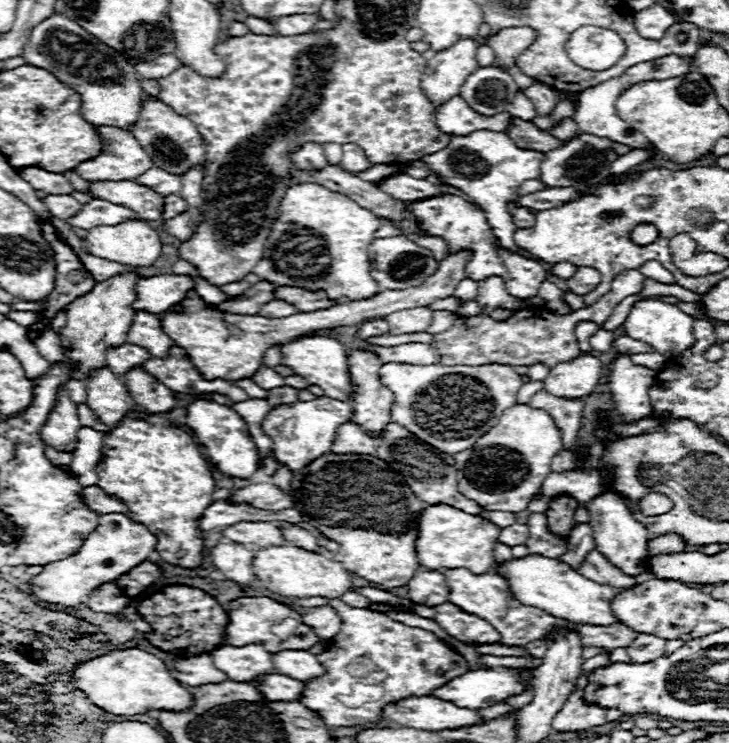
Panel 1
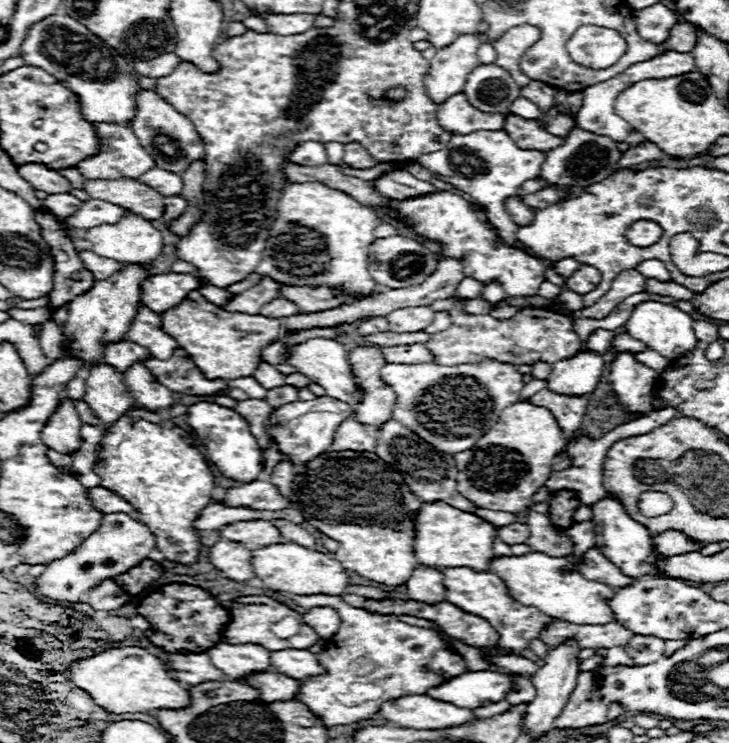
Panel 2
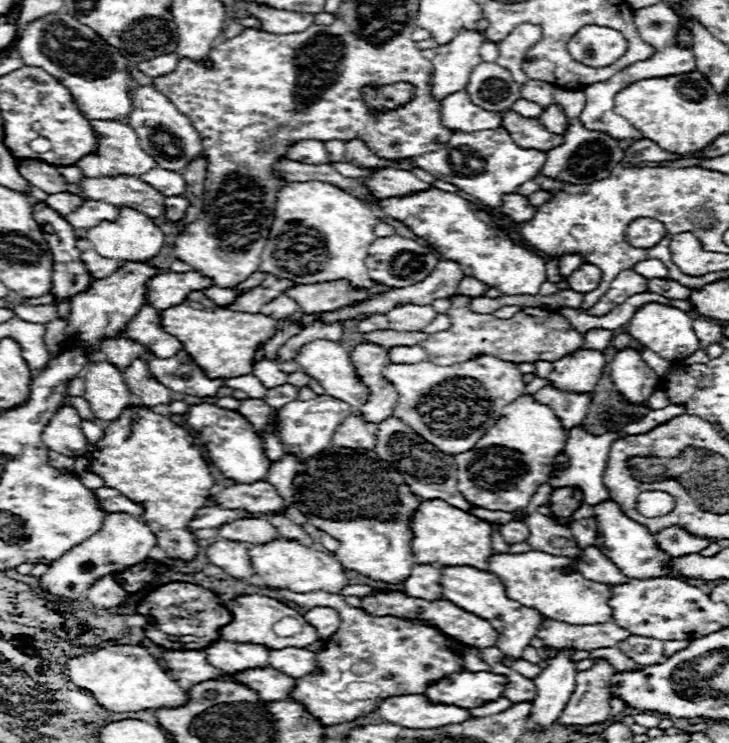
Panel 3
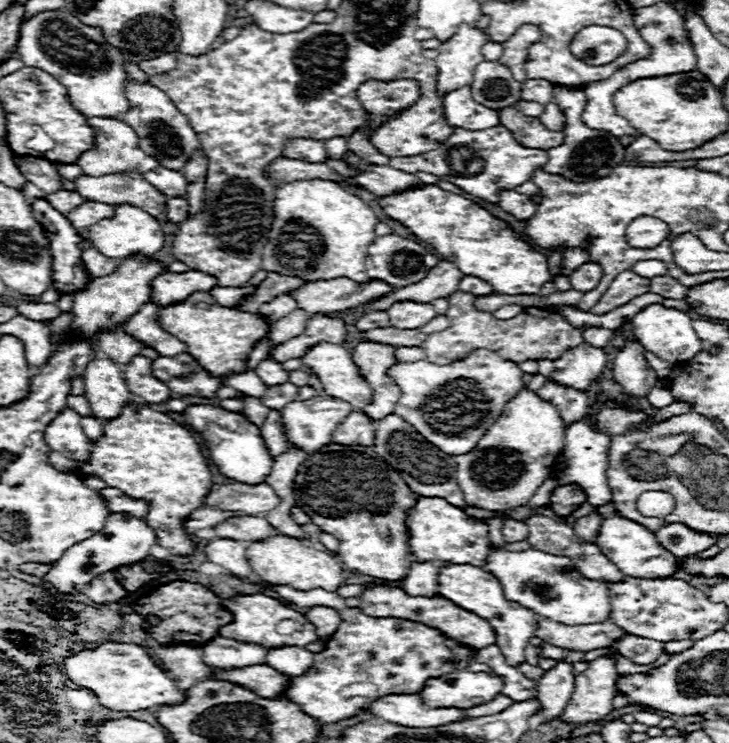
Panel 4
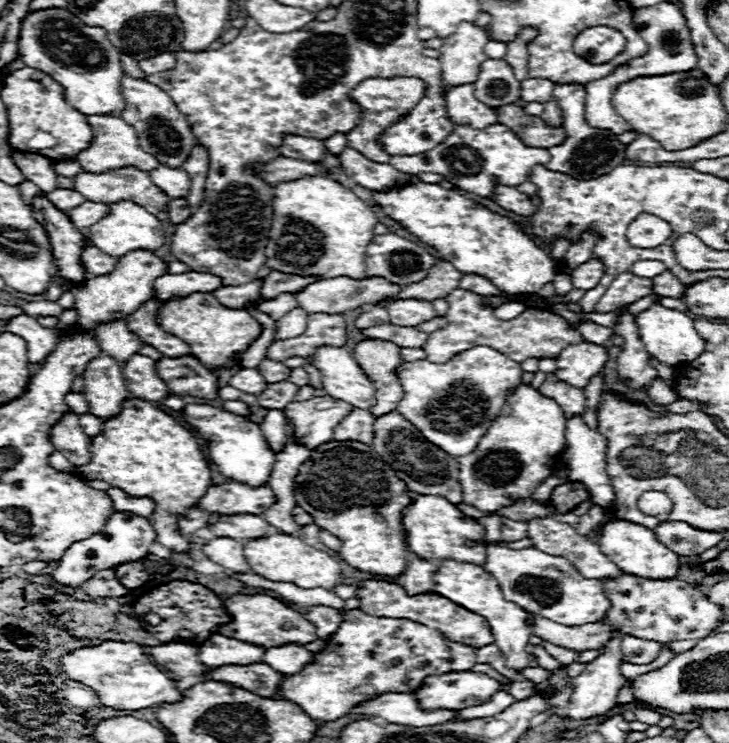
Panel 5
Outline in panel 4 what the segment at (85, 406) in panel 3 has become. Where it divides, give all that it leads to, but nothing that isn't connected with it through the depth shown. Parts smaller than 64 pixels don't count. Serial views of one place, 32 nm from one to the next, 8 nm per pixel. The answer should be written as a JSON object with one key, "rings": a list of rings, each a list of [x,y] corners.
{"rings":[[[68,394],[68,396],[66,396],[66,402],[68,402],[68,406],[70,406],[74,412],[78,412],[80,416],[92,416],[92,412],[90,412],[90,404],[86,402],[84,396]]]}

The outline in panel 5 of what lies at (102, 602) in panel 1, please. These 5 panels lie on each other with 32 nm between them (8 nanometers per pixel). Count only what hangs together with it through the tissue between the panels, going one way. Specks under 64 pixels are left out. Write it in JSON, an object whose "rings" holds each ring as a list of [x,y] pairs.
{"rings":[[[106,568],[96,572],[90,580],[86,580],[84,590],[90,598],[112,598],[112,596],[124,596],[128,590],[126,586],[120,584],[120,580],[116,578],[116,570],[114,568]]]}

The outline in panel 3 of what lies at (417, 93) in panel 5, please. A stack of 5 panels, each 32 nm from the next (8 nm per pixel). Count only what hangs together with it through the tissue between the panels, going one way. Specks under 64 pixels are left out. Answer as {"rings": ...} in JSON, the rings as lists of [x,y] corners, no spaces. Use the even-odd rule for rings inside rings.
{"rings":[[[396,82],[388,86],[364,86],[362,88],[364,102],[374,110],[394,110],[398,106],[408,104],[414,98],[414,86],[408,82]],[[354,138],[350,142],[346,142],[346,162],[352,162],[356,166],[366,166],[366,168],[374,168],[374,166],[388,166],[386,158],[376,156],[364,140]]]}

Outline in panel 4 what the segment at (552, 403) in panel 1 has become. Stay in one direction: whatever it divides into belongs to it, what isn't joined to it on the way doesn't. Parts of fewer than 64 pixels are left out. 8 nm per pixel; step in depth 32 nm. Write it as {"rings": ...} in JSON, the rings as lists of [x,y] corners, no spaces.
{"rings":[[[552,378],[546,380],[546,384],[538,390],[538,394],[544,396],[544,400],[558,404],[558,410],[562,412],[562,418],[566,420],[566,424],[584,418],[584,414],[588,412],[588,404],[586,404],[588,400],[582,390],[560,386]]]}

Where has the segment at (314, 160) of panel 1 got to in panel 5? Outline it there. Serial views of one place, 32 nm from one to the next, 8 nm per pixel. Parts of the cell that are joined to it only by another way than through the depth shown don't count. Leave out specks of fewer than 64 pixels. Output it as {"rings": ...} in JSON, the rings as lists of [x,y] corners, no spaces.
{"rings":[[[284,136],[284,142],[280,146],[282,156],[298,158],[298,160],[322,160],[324,154],[324,142],[316,138],[306,136]]]}

